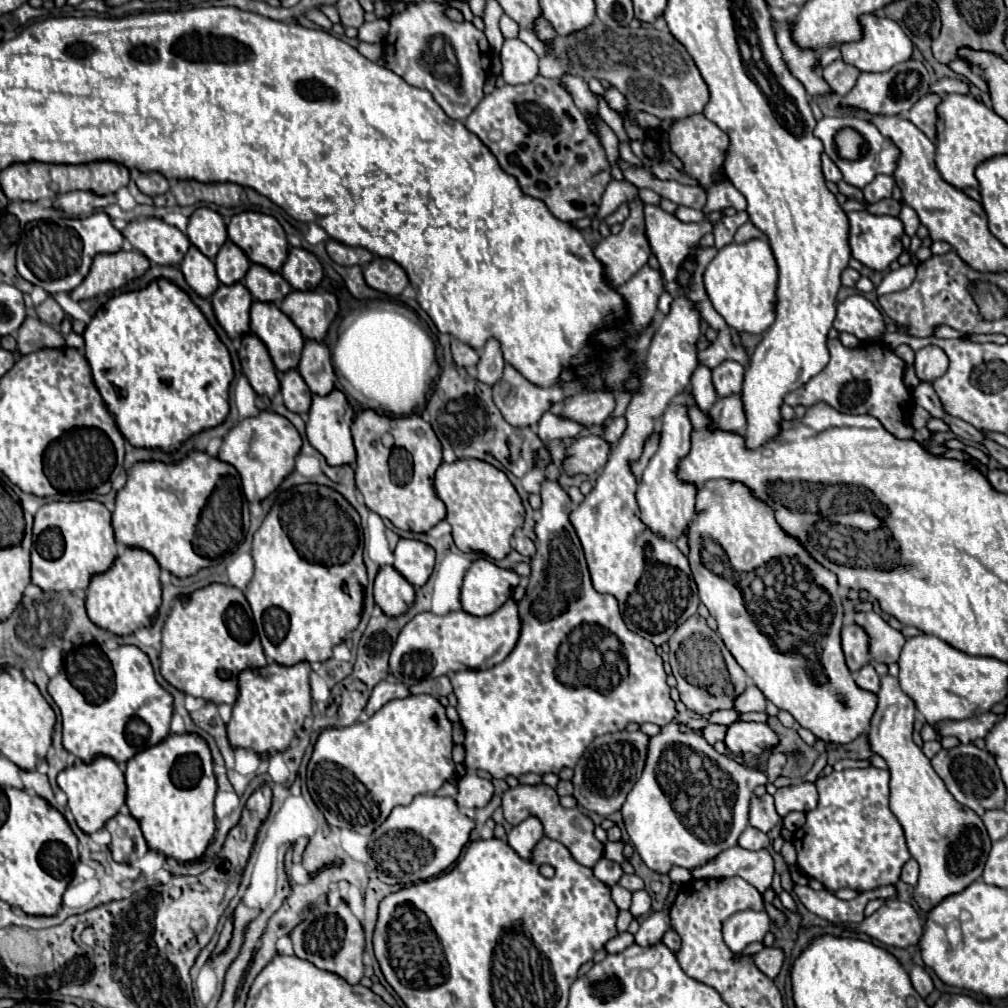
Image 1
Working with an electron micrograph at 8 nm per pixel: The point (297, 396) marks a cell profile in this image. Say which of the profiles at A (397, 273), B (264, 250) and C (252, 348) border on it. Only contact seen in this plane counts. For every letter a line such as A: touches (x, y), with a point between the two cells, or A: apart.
A: apart
B: apart
C: touches (279, 383)

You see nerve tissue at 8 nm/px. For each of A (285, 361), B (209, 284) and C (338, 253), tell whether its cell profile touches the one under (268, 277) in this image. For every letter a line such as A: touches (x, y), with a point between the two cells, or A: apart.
A: touches (265, 303)
B: apart
C: apart

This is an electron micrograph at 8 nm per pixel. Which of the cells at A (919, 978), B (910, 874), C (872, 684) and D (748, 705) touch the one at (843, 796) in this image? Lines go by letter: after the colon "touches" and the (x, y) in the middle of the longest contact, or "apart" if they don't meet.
A: apart
B: touches (902, 867)
C: apart
D: apart

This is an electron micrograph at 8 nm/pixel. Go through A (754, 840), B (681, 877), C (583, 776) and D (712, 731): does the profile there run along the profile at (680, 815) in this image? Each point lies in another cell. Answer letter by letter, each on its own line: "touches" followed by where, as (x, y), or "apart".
A: touches (741, 833)
B: touches (680, 867)
C: touches (640, 774)
D: touches (707, 741)

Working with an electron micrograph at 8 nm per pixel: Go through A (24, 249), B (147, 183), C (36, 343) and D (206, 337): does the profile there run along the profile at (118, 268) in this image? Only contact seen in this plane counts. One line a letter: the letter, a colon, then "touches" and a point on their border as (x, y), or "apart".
A: touches (92, 264)
B: apart
C: apart
D: touches (117, 291)

